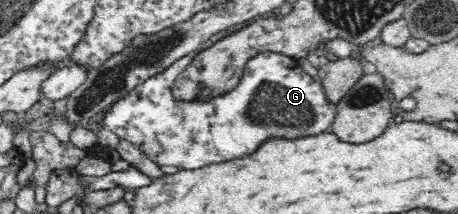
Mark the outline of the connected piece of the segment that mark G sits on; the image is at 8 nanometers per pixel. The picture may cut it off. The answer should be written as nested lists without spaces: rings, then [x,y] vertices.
[[[201,50],[187,53],[185,57],[175,60],[165,71],[148,77],[147,81],[130,91],[127,97],[116,101],[104,114],[107,129],[118,135],[119,139],[137,146],[159,168],[177,167],[179,170],[203,169],[211,163],[243,159],[243,155],[251,155],[271,138],[291,140],[331,132],[335,104],[327,99],[320,80],[316,76],[310,76],[296,58],[274,51],[261,51],[255,57],[247,59],[236,86],[218,98],[190,102],[175,99],[172,84],[176,76],[199,52]]]

